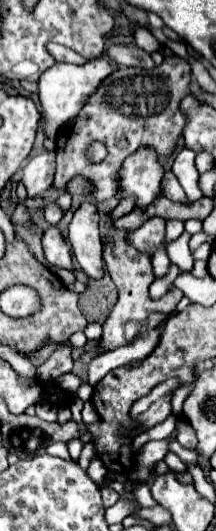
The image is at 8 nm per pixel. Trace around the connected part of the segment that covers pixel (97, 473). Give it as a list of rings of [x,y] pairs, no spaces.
[[[94,458],[94,466],[88,466],[88,474],[90,474],[90,478],[102,488],[102,478],[104,478],[104,474],[106,474],[106,468],[100,466],[100,460],[98,460],[98,458]]]

